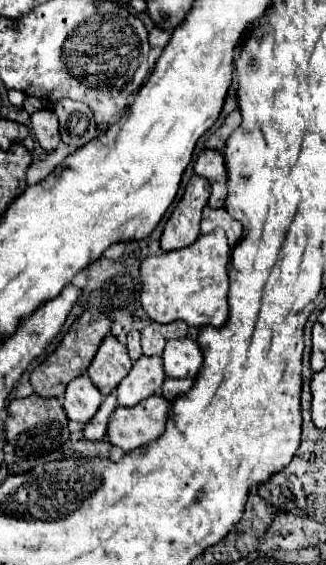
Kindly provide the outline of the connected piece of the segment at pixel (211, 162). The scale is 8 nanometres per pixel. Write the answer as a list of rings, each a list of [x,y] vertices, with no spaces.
[[[205,149],[197,155],[193,169],[211,185],[209,207],[223,207],[223,199],[227,197],[227,173],[223,169],[223,155],[219,151]]]

